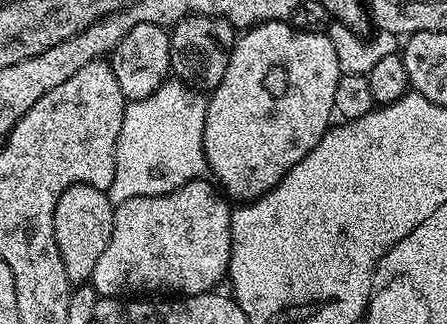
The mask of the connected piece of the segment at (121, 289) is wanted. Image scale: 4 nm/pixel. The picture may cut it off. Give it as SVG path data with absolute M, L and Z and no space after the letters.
M202 178L162 196L132 196L127 202L116 205L111 240L95 265L91 283L101 298L121 298L126 294L194 296L214 291L220 285L217 283L226 279L230 258L230 201L208 179Z

